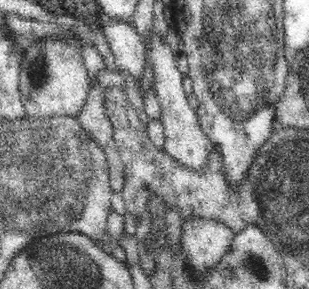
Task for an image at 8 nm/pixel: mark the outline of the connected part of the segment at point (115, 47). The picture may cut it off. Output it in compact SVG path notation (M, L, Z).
M110 18L105 25L105 35L121 73L139 79L145 68L146 52L133 21Z

